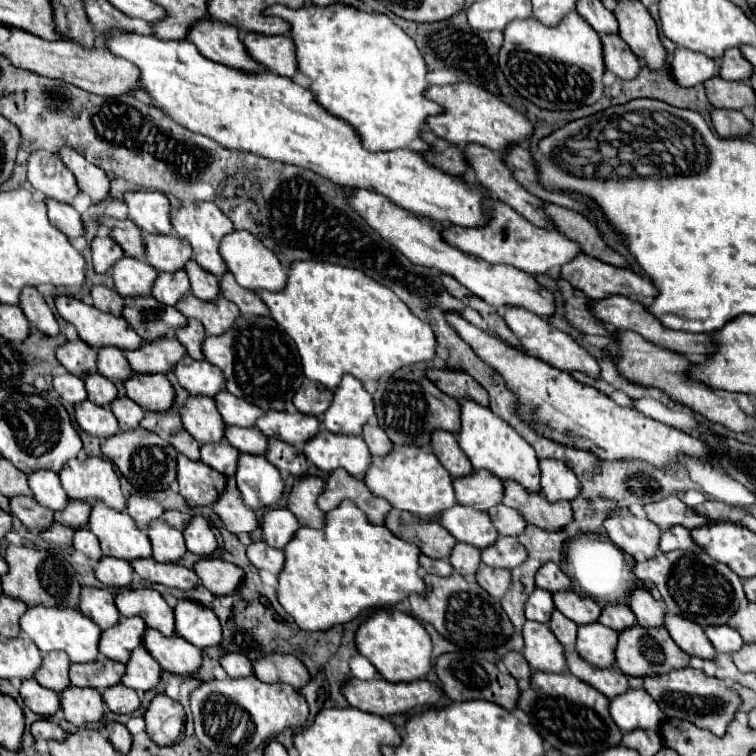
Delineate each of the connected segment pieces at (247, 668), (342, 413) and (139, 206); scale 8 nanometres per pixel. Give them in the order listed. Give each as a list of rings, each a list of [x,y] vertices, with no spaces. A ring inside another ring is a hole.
[[[227,652],[221,656],[221,666],[223,670],[233,676],[233,678],[239,678],[239,676],[251,676],[253,670],[251,670],[251,660],[245,658],[243,654],[235,654],[235,652]]]
[[[349,374],[339,382],[333,402],[323,414],[323,424],[335,434],[361,434],[363,424],[375,416],[371,394]]]
[[[129,190],[123,194],[129,208],[129,218],[145,234],[173,234],[171,230],[171,206],[165,194],[149,190]]]

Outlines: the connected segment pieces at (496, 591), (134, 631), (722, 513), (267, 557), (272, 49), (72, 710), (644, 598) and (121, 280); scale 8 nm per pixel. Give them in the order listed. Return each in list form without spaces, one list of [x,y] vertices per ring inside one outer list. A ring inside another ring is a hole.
[[[481,564],[479,570],[475,572],[475,580],[493,598],[501,598],[507,592],[507,586],[511,582],[511,572],[503,570],[503,568],[499,570],[499,568],[491,568],[491,566]]]
[[[121,616],[119,622],[107,630],[101,632],[99,638],[99,652],[111,660],[127,664],[127,658],[135,646],[141,644],[143,632],[145,632],[145,622],[139,616],[125,618]]]
[[[707,500],[703,504],[697,504],[693,506],[693,510],[697,514],[703,514],[707,520],[715,520],[715,522],[739,522],[745,516],[745,508],[729,506],[717,500]]]
[[[263,540],[251,542],[247,546],[247,558],[255,568],[267,568],[273,574],[279,574],[279,568],[283,568],[283,552],[277,548],[267,546]]]
[[[249,32],[245,36],[247,52],[267,70],[293,78],[297,72],[297,58],[295,58],[295,44],[289,36],[263,36]]]
[[[67,686],[59,694],[59,698],[61,708],[65,712],[65,720],[73,726],[83,726],[103,718],[103,698],[97,690]]]
[[[633,588],[631,596],[629,596],[629,608],[633,610],[637,624],[651,628],[651,626],[663,626],[663,606],[643,588]]]
[[[125,256],[111,266],[111,276],[115,282],[115,290],[123,298],[147,296],[151,292],[151,286],[155,284],[157,270],[151,270],[151,266],[147,266],[143,260]]]

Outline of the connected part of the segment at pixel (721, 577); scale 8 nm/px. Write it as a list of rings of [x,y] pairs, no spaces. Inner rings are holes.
[[[703,550],[699,552],[659,552],[657,556],[637,562],[633,566],[633,574],[639,580],[651,580],[657,590],[661,592],[661,598],[671,610],[671,614],[679,614],[683,618],[691,618],[691,622],[697,622],[699,626],[711,626],[711,624],[727,624],[727,618],[747,602],[743,594],[741,578],[725,564],[715,562],[709,558]]]

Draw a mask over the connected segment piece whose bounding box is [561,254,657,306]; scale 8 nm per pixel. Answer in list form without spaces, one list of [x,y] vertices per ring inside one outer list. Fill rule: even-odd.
[[[579,254],[573,262],[565,264],[561,268],[561,276],[571,284],[575,286],[577,290],[583,290],[591,300],[603,300],[603,298],[609,298],[609,296],[615,296],[615,294],[621,294],[621,296],[627,296],[627,298],[635,298],[643,304],[651,304],[657,296],[657,288],[651,284],[651,280],[631,272],[631,270],[623,270],[623,268],[615,268],[615,266],[609,266],[601,260],[595,260],[591,256],[585,256],[585,254]]]

